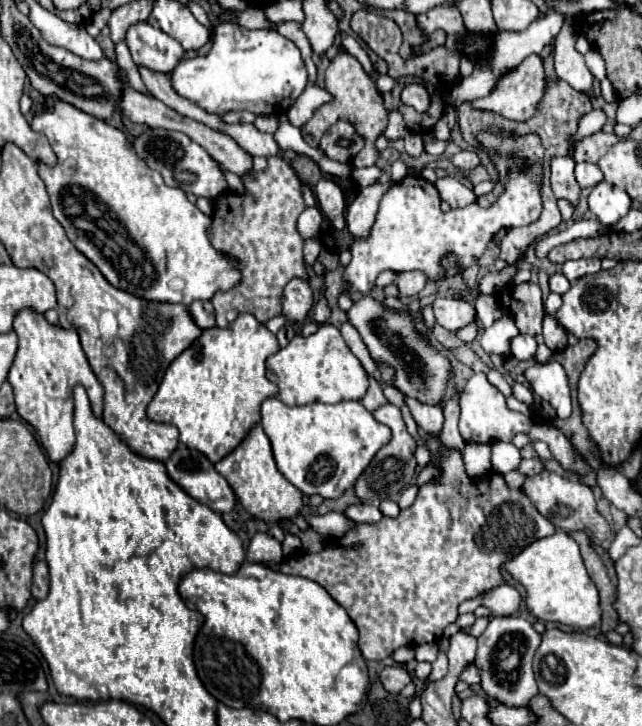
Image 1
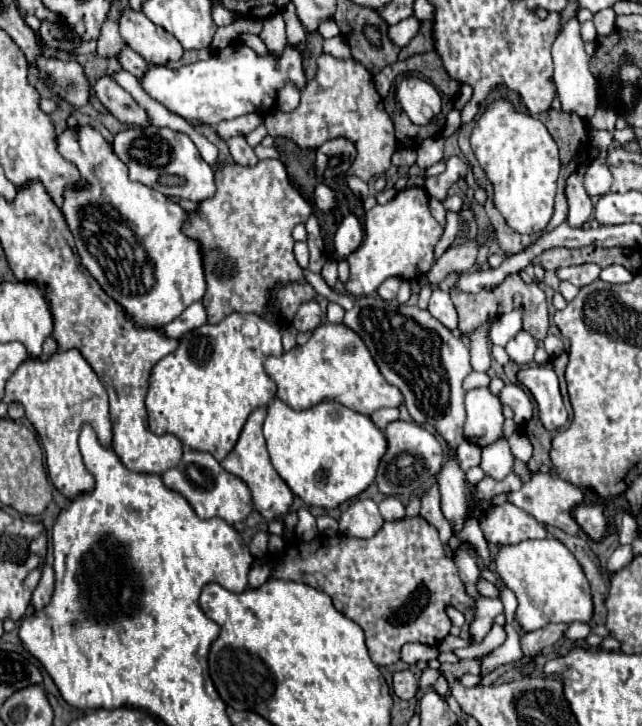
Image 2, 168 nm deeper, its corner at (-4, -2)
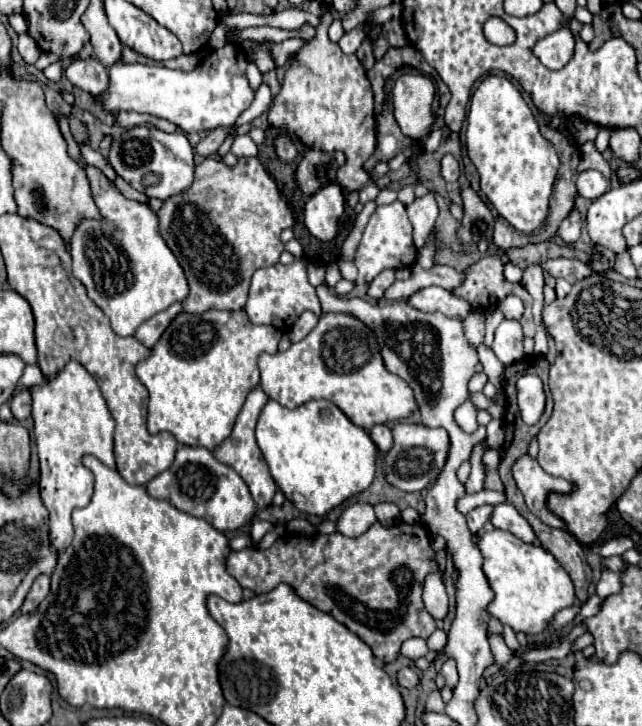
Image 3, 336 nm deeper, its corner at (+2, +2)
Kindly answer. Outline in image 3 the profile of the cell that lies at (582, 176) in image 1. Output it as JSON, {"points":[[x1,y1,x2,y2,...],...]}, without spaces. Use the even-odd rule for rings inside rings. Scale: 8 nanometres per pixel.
{"points":[[582,171,578,175,576,181,578,187,578,195,584,199,598,199,600,195,604,195,610,189,610,181,602,177,600,171]]}

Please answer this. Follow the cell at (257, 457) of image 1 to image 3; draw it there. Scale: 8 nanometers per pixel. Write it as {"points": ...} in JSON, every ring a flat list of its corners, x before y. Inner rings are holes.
{"points":[[254,387,254,389,248,393,248,397,246,397,246,403,244,403,244,407,242,407,242,411,240,411,240,415,238,415,238,419,236,419,236,425,234,425,234,429,232,429,232,435,230,435,222,445,218,445,218,447,212,451,214,457,216,457,220,463,232,467,232,469,246,481,246,485,248,485,248,489,250,489,250,493,252,493,252,497,254,497,254,501,258,503,260,509,266,509,266,507,272,503,272,497,274,497,274,493,276,493,276,483,274,483,272,475,270,475,268,465,266,465,266,461,264,461,264,457,262,457,262,453,260,453,260,447,258,447,258,443,256,443,256,439,254,439,256,421,258,421,258,415,260,415,262,407,266,405,266,401,268,401,266,393,264,393,260,387]]}

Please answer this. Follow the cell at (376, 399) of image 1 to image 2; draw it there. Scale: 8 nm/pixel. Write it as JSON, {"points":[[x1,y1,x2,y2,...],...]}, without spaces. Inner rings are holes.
{"points":[[392,407,392,409,378,409,378,411,374,411,374,413,370,415,370,419,374,421,374,425,376,425,376,427,384,429,384,427,386,427,386,423,390,423,390,421,398,419,398,409,396,409,396,407]]}

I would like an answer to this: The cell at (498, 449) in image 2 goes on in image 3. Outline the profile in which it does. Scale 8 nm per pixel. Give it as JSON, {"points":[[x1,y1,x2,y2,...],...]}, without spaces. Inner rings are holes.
{"points":[[482,441,482,443,478,443,478,445,474,447,474,451,472,451,472,457,470,457,472,473,470,473,468,481,464,483,466,493,478,493,478,491,482,489,482,485,484,485,484,475,486,475,484,465,482,465,482,455,484,455,484,451,486,451,484,441]]}

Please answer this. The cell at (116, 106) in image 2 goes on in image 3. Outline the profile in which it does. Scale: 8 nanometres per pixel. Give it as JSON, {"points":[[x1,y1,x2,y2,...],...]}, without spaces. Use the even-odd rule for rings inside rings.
{"points":[[92,57,72,59,72,63,64,69,64,75,74,87,92,95,98,95,104,91,104,87,108,87,108,69]]}

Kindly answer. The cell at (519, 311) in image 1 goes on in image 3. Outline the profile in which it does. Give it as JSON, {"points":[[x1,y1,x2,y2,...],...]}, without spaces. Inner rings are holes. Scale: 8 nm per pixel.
{"points":[[486,255,472,263,464,271,464,281,460,287,454,289,456,295,464,297,473,309,494,309,497,301,504,299,506,295,516,295,524,301,524,315,522,315,522,329,524,337,534,337,534,321,532,321,532,297,520,283,508,283,502,275,502,261,498,257],[472,297,476,301,472,301]]}

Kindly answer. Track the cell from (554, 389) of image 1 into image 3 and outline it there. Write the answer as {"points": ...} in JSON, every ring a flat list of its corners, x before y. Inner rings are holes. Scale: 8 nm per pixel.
{"points":[[522,375,516,383,516,397,518,397,518,407,520,415,526,425,538,423,542,411,544,411,544,387,540,377,536,375]]}

